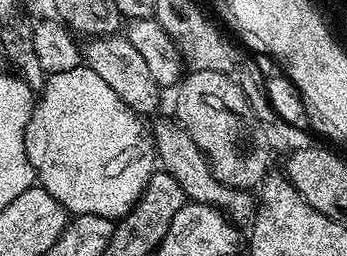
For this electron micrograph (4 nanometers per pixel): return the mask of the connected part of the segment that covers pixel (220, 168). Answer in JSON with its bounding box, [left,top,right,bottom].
[174,70,272,192]

